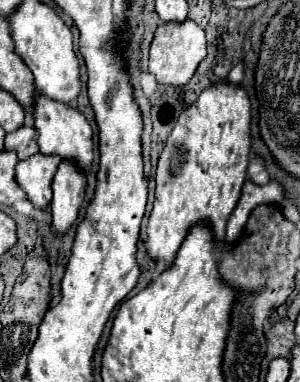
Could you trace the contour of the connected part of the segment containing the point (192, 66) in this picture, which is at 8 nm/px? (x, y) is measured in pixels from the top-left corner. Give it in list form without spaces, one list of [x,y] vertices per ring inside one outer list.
[[[190,18],[184,22],[162,22],[156,28],[154,40],[150,44],[150,72],[156,76],[158,84],[170,84],[170,86],[184,86],[196,72],[198,64],[206,56],[206,34],[204,30]]]

